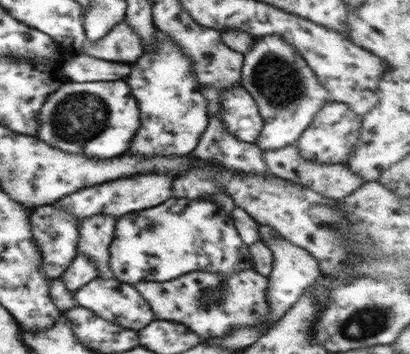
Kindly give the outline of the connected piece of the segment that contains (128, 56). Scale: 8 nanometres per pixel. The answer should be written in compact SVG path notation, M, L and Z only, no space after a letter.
M125 19L105 37L96 42L86 41L84 51L91 57L103 61L115 59L115 62L122 64L131 64L144 54L140 37L125 22Z

